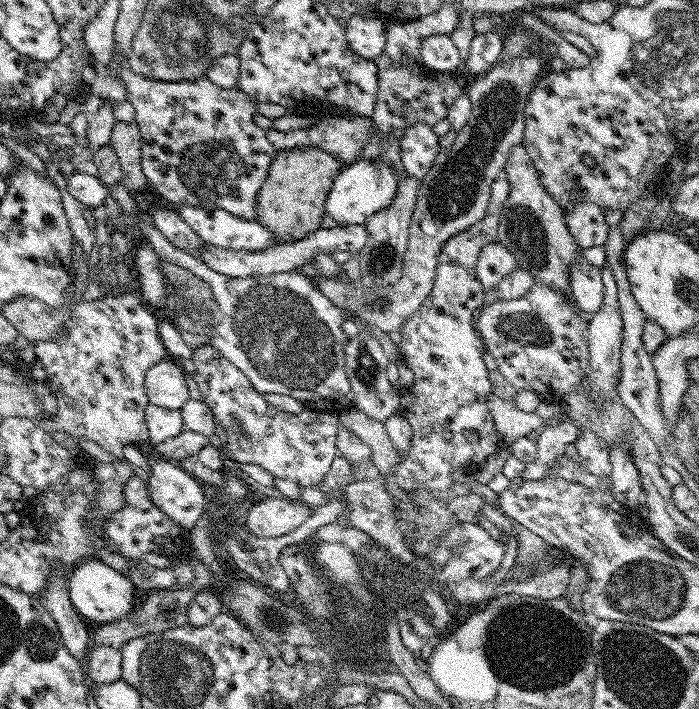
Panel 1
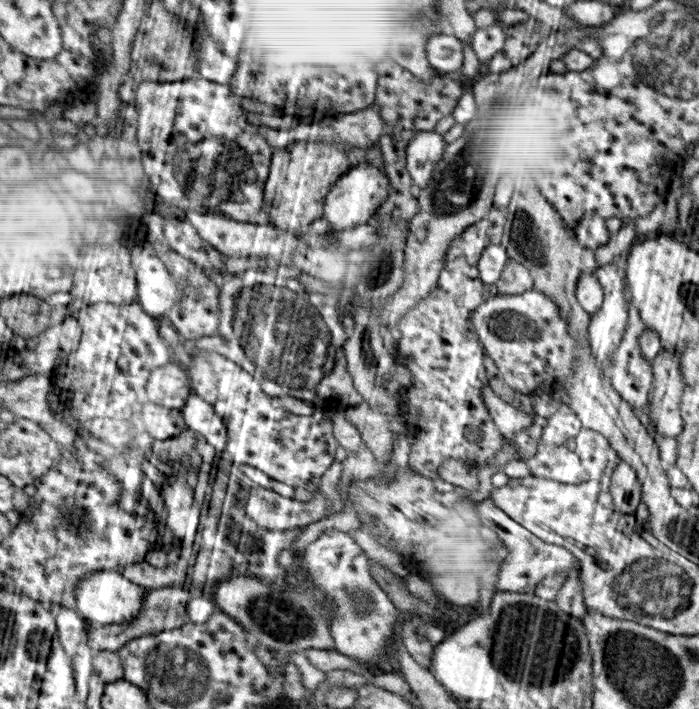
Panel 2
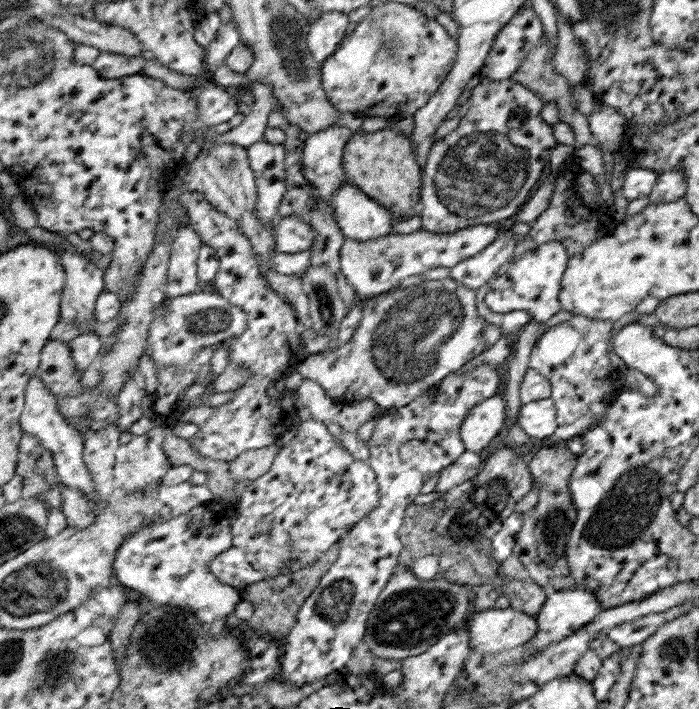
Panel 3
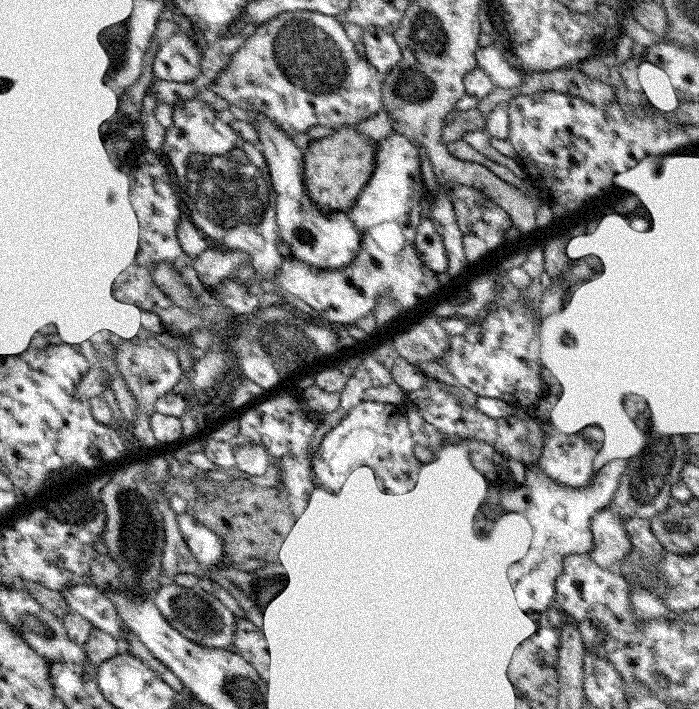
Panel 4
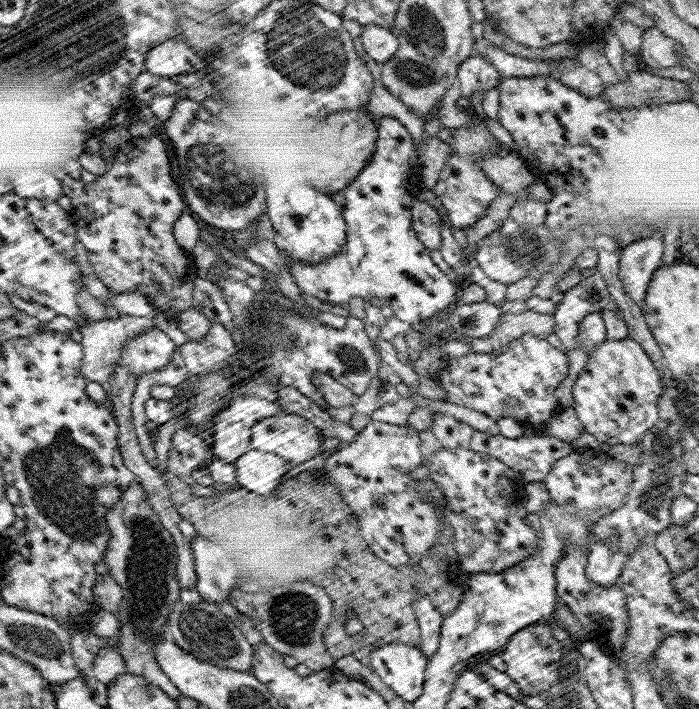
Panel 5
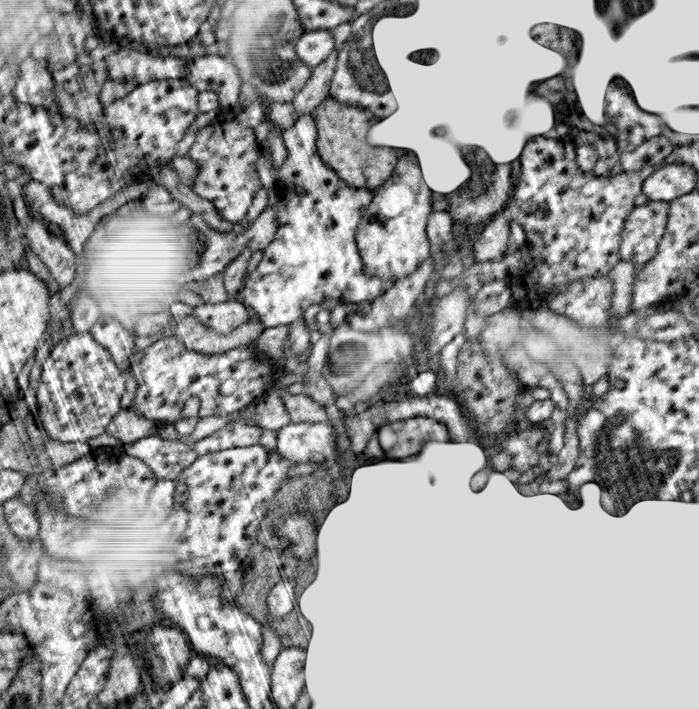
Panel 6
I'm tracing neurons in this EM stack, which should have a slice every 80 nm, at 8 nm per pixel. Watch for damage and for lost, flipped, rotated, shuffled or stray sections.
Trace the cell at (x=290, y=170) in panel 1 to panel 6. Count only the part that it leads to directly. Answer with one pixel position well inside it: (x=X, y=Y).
(x=350, y=140)

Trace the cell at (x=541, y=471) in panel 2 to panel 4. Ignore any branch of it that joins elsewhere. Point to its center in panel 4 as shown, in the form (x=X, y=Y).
(x=568, y=459)

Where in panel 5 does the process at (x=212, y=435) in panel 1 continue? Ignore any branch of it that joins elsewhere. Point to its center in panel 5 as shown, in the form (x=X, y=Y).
(x=233, y=434)

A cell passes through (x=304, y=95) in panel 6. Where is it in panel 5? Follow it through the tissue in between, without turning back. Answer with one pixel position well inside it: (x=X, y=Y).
(x=382, y=104)

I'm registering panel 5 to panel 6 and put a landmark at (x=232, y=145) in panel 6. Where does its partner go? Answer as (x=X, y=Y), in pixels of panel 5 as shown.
(x=466, y=145)

